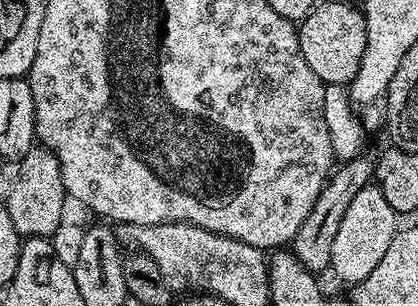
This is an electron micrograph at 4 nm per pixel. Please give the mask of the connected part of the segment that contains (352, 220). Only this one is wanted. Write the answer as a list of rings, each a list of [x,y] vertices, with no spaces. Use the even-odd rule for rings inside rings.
[[[368,184],[351,200],[350,207],[342,216],[338,235],[334,238],[331,272],[336,272],[344,281],[355,283],[366,279],[378,263],[382,263],[382,255],[386,255],[386,247],[390,247],[390,239],[398,228],[398,215],[386,203],[386,195],[375,184]]]

